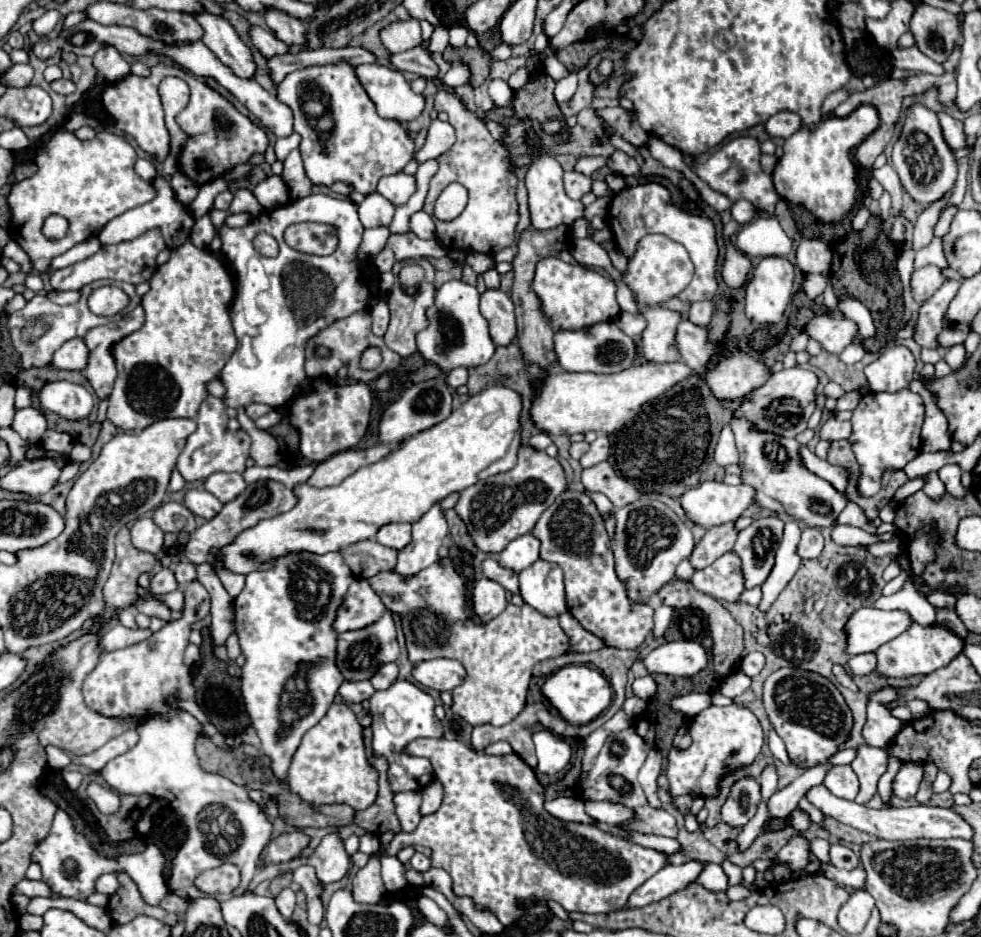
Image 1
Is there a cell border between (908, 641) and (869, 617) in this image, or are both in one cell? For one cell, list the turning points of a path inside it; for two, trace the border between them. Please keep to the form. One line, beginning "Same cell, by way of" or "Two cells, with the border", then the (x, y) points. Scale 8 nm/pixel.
Two cells, with the border (875, 653), (877, 648), (894, 640), (905, 632), (907, 628), (910, 628), (914, 621)

